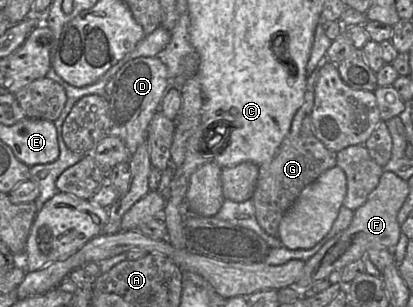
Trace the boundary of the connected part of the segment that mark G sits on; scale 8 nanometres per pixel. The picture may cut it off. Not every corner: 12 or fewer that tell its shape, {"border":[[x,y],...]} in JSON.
{"border":[[317,67],[252,200],[259,225],[279,236],[302,190],[337,165],[315,136]]}

